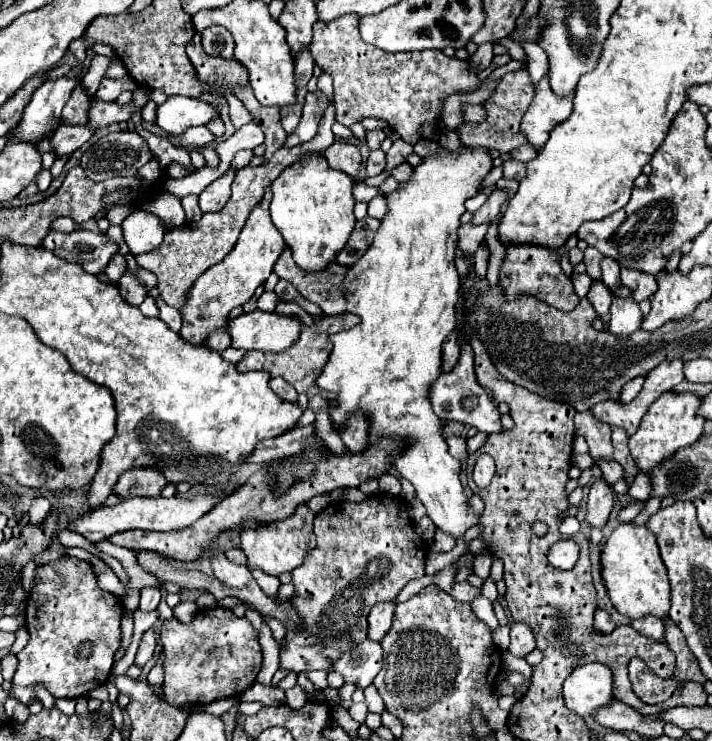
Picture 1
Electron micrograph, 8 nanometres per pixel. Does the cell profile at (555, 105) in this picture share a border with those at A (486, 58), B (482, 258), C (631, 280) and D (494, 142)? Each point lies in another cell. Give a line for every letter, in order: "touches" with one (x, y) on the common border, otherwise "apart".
A: apart
B: apart
C: apart
D: touches (524, 114)

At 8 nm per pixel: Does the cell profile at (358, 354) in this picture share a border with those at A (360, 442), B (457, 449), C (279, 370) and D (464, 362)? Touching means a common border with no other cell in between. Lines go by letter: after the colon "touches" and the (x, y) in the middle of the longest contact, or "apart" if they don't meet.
A: touches (366, 428)
B: touches (451, 454)
C: touches (332, 347)
D: touches (432, 402)

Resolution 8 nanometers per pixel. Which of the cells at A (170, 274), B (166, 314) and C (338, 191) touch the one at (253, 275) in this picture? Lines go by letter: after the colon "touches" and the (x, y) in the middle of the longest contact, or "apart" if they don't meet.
A: touches (227, 253)
B: touches (181, 320)
C: touches (273, 221)

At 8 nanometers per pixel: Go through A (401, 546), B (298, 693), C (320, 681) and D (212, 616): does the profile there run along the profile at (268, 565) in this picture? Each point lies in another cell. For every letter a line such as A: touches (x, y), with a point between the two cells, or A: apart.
A: touches (312, 548)
B: apart
C: apart
D: apart

